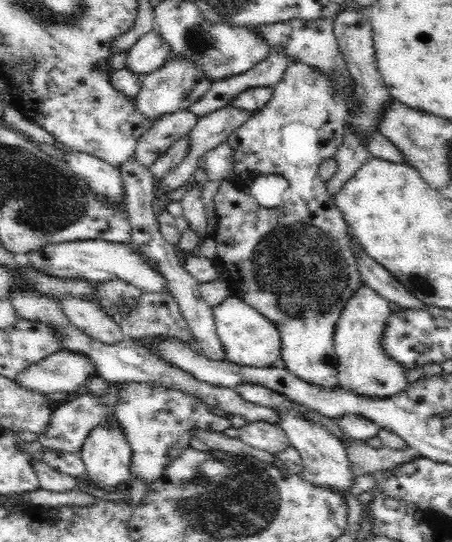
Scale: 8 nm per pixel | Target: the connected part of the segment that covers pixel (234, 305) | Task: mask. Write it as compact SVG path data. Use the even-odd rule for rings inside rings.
M230 296L213 308L215 327L226 359L230 363L249 367L274 367L274 362L281 358L282 346L279 330L259 310L252 308L241 298Z

